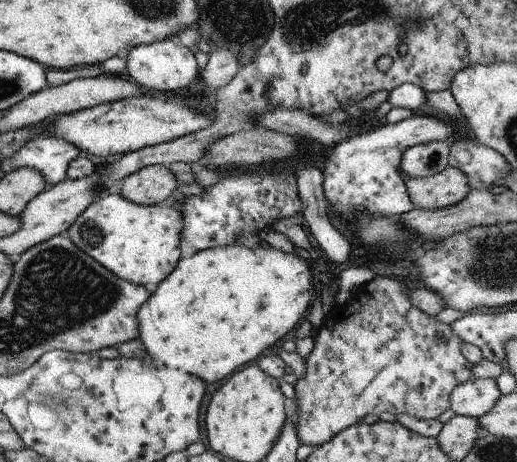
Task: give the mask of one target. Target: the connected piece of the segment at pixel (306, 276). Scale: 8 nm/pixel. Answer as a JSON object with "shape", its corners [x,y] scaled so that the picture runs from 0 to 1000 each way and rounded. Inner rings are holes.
{"shape":[[[455,526],[455,530],[431,530],[412,535],[412,539],[397,539],[397,543],[385,543],[373,552],[373,556],[358,556],[348,561],[338,578],[335,591],[331,591],[306,621],[300,632],[280,652],[279,660],[273,660],[269,673],[265,673],[265,708],[269,708],[269,738],[277,738],[280,747],[280,764],[292,779],[300,781],[306,792],[325,794],[335,799],[346,799],[354,807],[373,812],[373,816],[385,816],[389,825],[397,825],[400,831],[420,829],[443,812],[455,810],[470,794],[493,786],[509,762],[532,747],[542,734],[549,736],[549,727],[571,716],[582,695],[590,688],[594,677],[600,675],[609,639],[605,636],[605,610],[621,602],[623,582],[615,578],[607,565],[590,565],[584,556],[584,543],[571,543],[567,548],[551,548],[544,539],[532,535],[472,535]]]}

